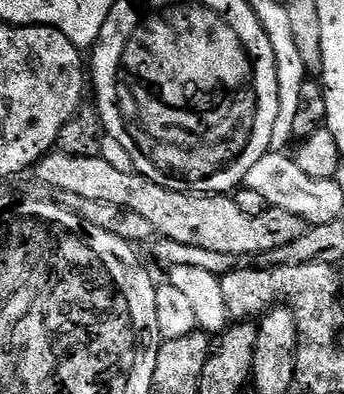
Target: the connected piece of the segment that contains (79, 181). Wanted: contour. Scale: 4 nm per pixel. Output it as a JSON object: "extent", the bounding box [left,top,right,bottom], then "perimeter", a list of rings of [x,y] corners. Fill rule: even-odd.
{"extent":[33,149,305,257],"perimeter":[[[55,149],[35,164],[33,175],[51,191],[77,193],[77,197],[89,197],[89,201],[109,201],[109,205],[133,209],[133,213],[141,213],[153,225],[156,236],[181,241],[181,245],[197,245],[197,249],[213,249],[213,253],[262,257],[266,251],[281,249],[281,245],[289,245],[305,234],[305,224],[297,213],[268,207],[265,213],[248,217],[227,195],[186,195],[184,191],[165,189],[134,170],[126,170],[114,167],[106,157],[69,157],[69,153]]]}

